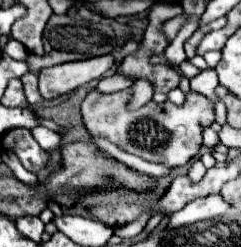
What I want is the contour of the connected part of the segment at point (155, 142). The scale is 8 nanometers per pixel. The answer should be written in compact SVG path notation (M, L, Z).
M91 88L81 104L83 124L89 134L107 136L121 150L135 154L147 162L159 162L165 166L185 166L191 158L197 156L201 148L201 134L207 126L215 122L213 102L197 92L187 92L185 102L181 106L173 102L147 102L139 110L129 110L127 104L131 100L131 88L111 94L101 94L97 88Z

